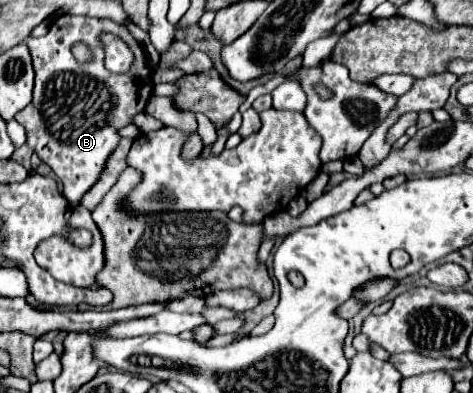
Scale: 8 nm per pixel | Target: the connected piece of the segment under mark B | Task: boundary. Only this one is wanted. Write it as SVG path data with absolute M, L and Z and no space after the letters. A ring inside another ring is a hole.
M60 16L50 32L42 38L28 38L28 50L32 54L32 66L36 72L34 98L16 114L16 120L26 128L28 146L46 162L60 178L64 196L72 206L78 206L80 198L98 180L106 166L108 156L114 152L120 136L118 128L130 124L132 116L144 112L148 98L152 96L152 70L146 60L146 52L124 26L112 20L86 18L86 16ZM100 34L116 34L128 42L134 54L132 70L128 74L112 74L104 66L104 48ZM74 42L92 44L94 60L84 66L72 56Z

